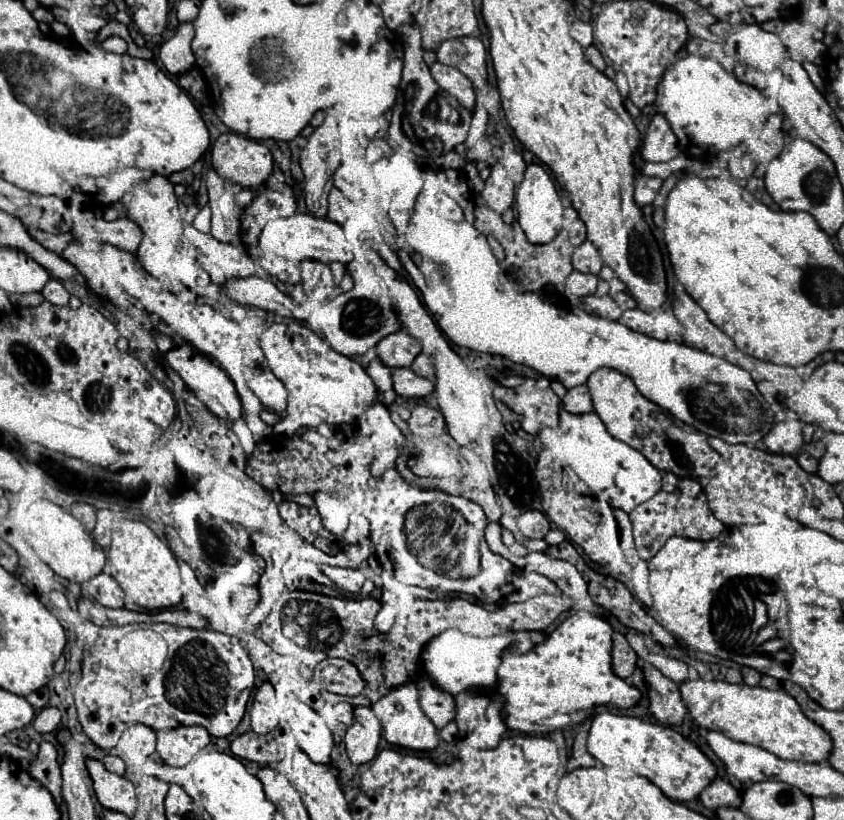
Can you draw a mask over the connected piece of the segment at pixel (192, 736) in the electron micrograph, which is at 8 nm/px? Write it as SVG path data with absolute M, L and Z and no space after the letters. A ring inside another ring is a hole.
M177 727L157 733L157 755L165 765L185 767L209 743L211 739L203 727Z

